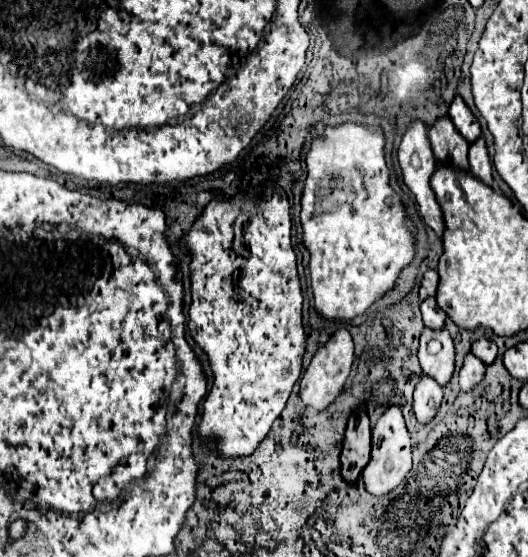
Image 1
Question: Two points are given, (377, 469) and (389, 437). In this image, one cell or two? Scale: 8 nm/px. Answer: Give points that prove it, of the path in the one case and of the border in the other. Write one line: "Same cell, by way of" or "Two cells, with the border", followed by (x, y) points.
Same cell, by way of (384, 453)

